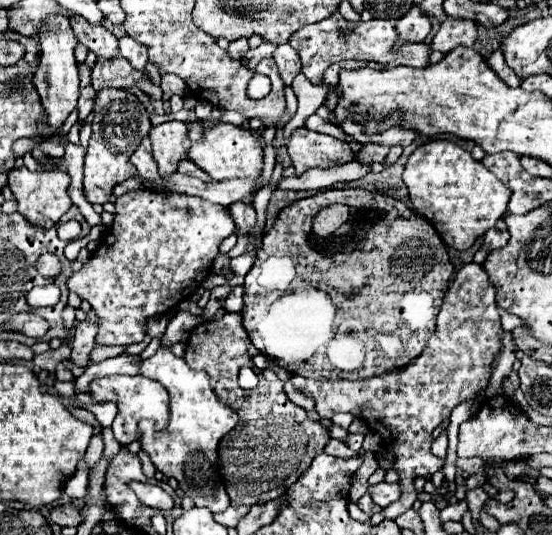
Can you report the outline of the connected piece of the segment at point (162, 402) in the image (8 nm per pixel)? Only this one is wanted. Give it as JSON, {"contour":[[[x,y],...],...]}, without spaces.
{"contour":[[[112,375],[112,377],[102,377],[90,383],[88,387],[90,397],[94,399],[94,403],[116,403],[118,405],[118,413],[112,423],[112,430],[118,443],[126,445],[132,441],[138,441],[138,421],[140,419],[154,419],[158,429],[166,427],[168,421],[168,397],[166,397],[166,389],[162,389],[162,385],[158,385],[158,381],[150,381],[148,377],[136,375],[136,377],[128,377],[128,375]]]}

